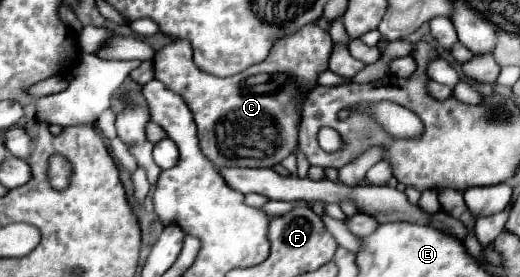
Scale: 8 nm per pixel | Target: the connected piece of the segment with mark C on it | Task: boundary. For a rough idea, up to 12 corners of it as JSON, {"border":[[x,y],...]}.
{"border":[[311,22],[229,78],[187,40],[155,78],[193,112],[215,166],[273,168],[297,148],[333,40]]}

